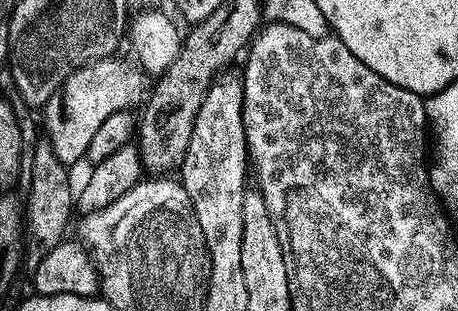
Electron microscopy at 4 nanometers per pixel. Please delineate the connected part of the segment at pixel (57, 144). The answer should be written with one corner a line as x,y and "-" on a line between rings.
120,56
95,58
78,67
42,108
42,124
48,128
46,137
58,160
62,160
66,167
75,167
75,162
85,157
90,140
106,118
111,113
122,113
136,105
139,107
145,101
149,86
149,75
135,61
123,62

